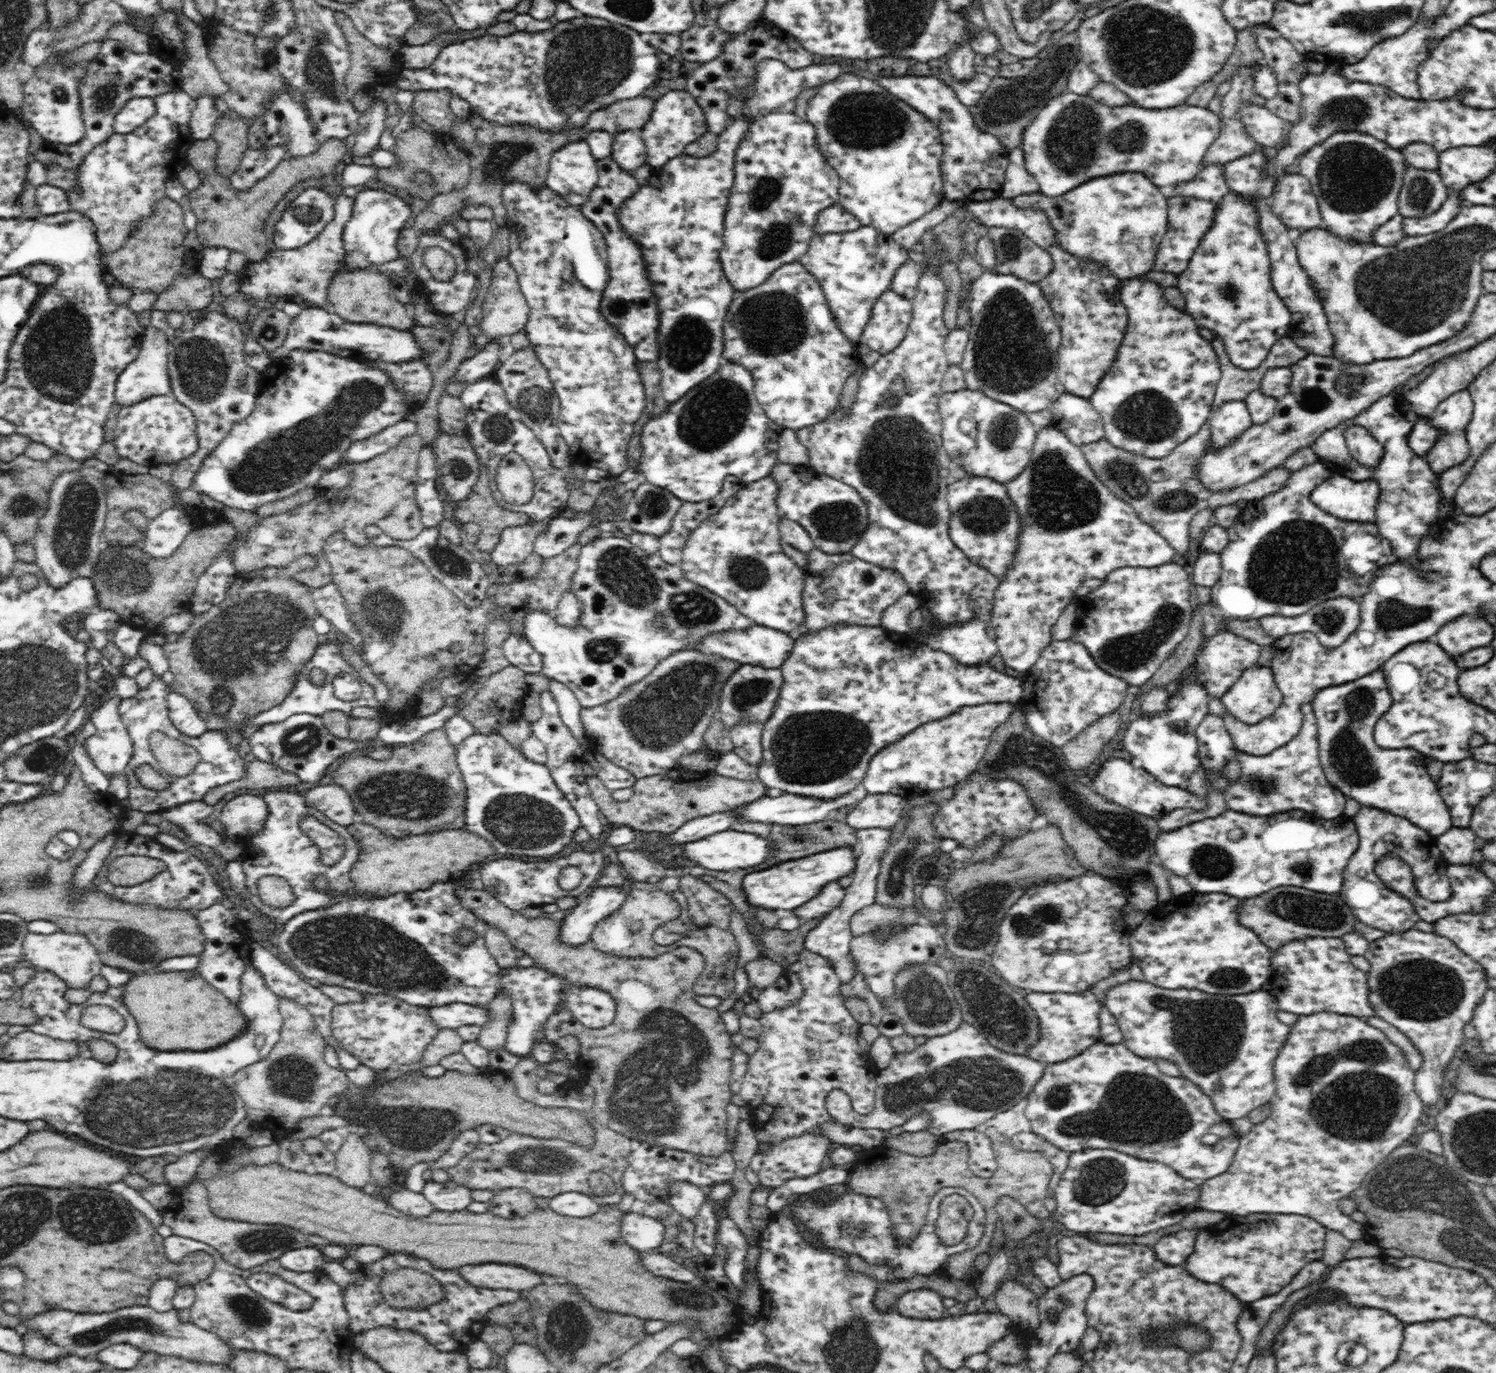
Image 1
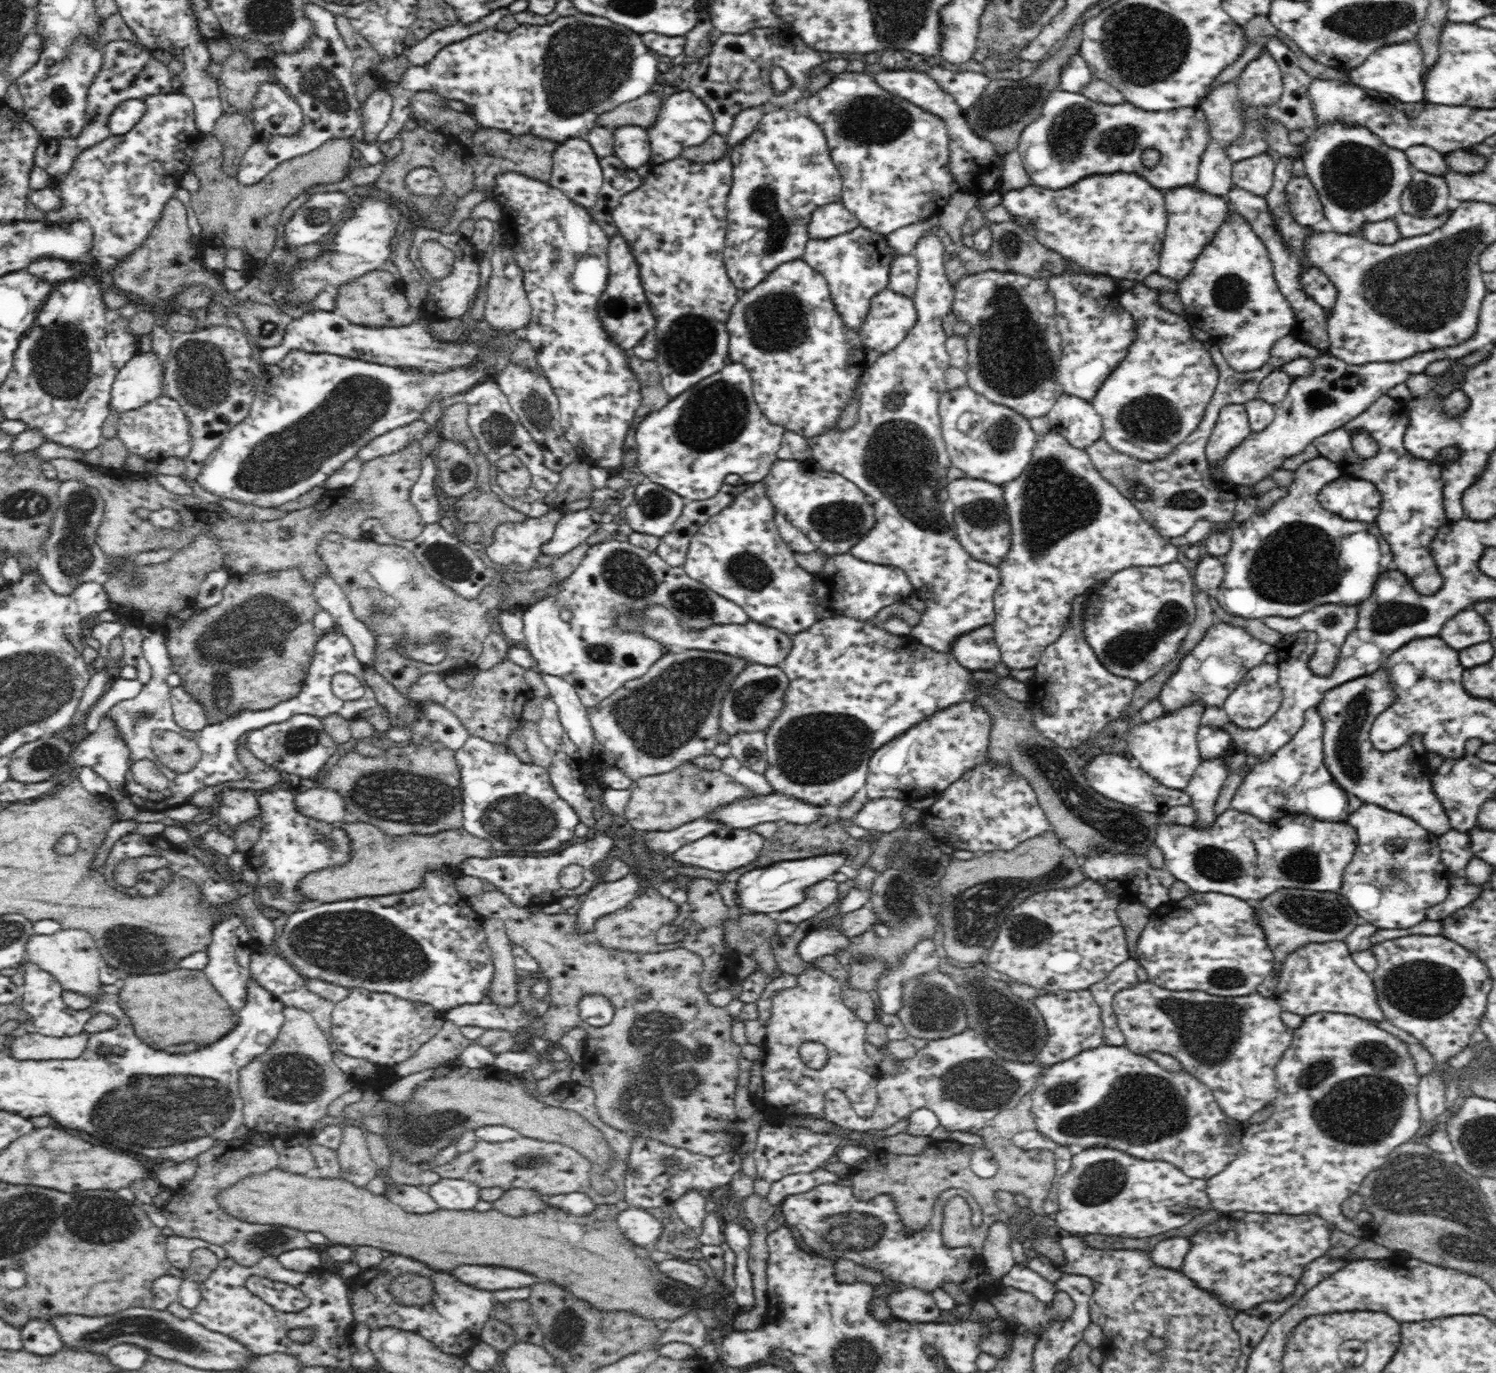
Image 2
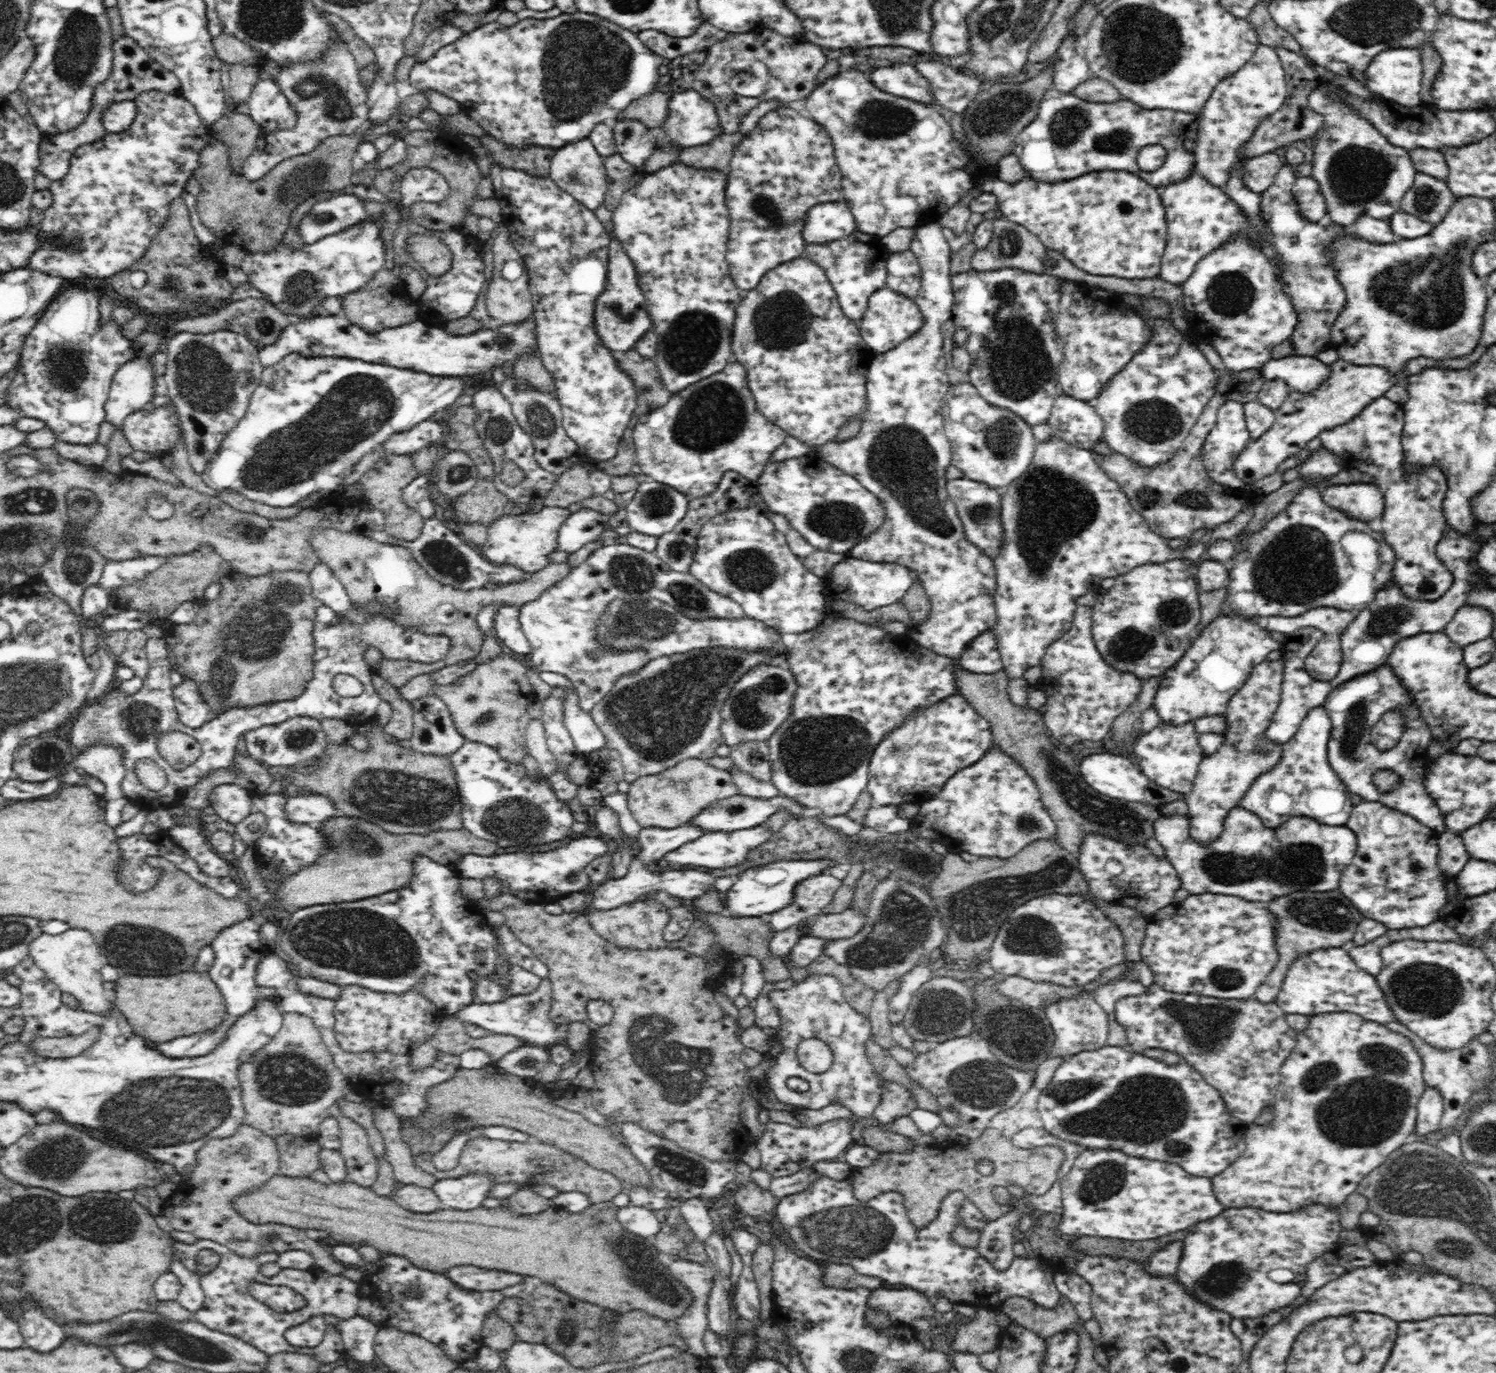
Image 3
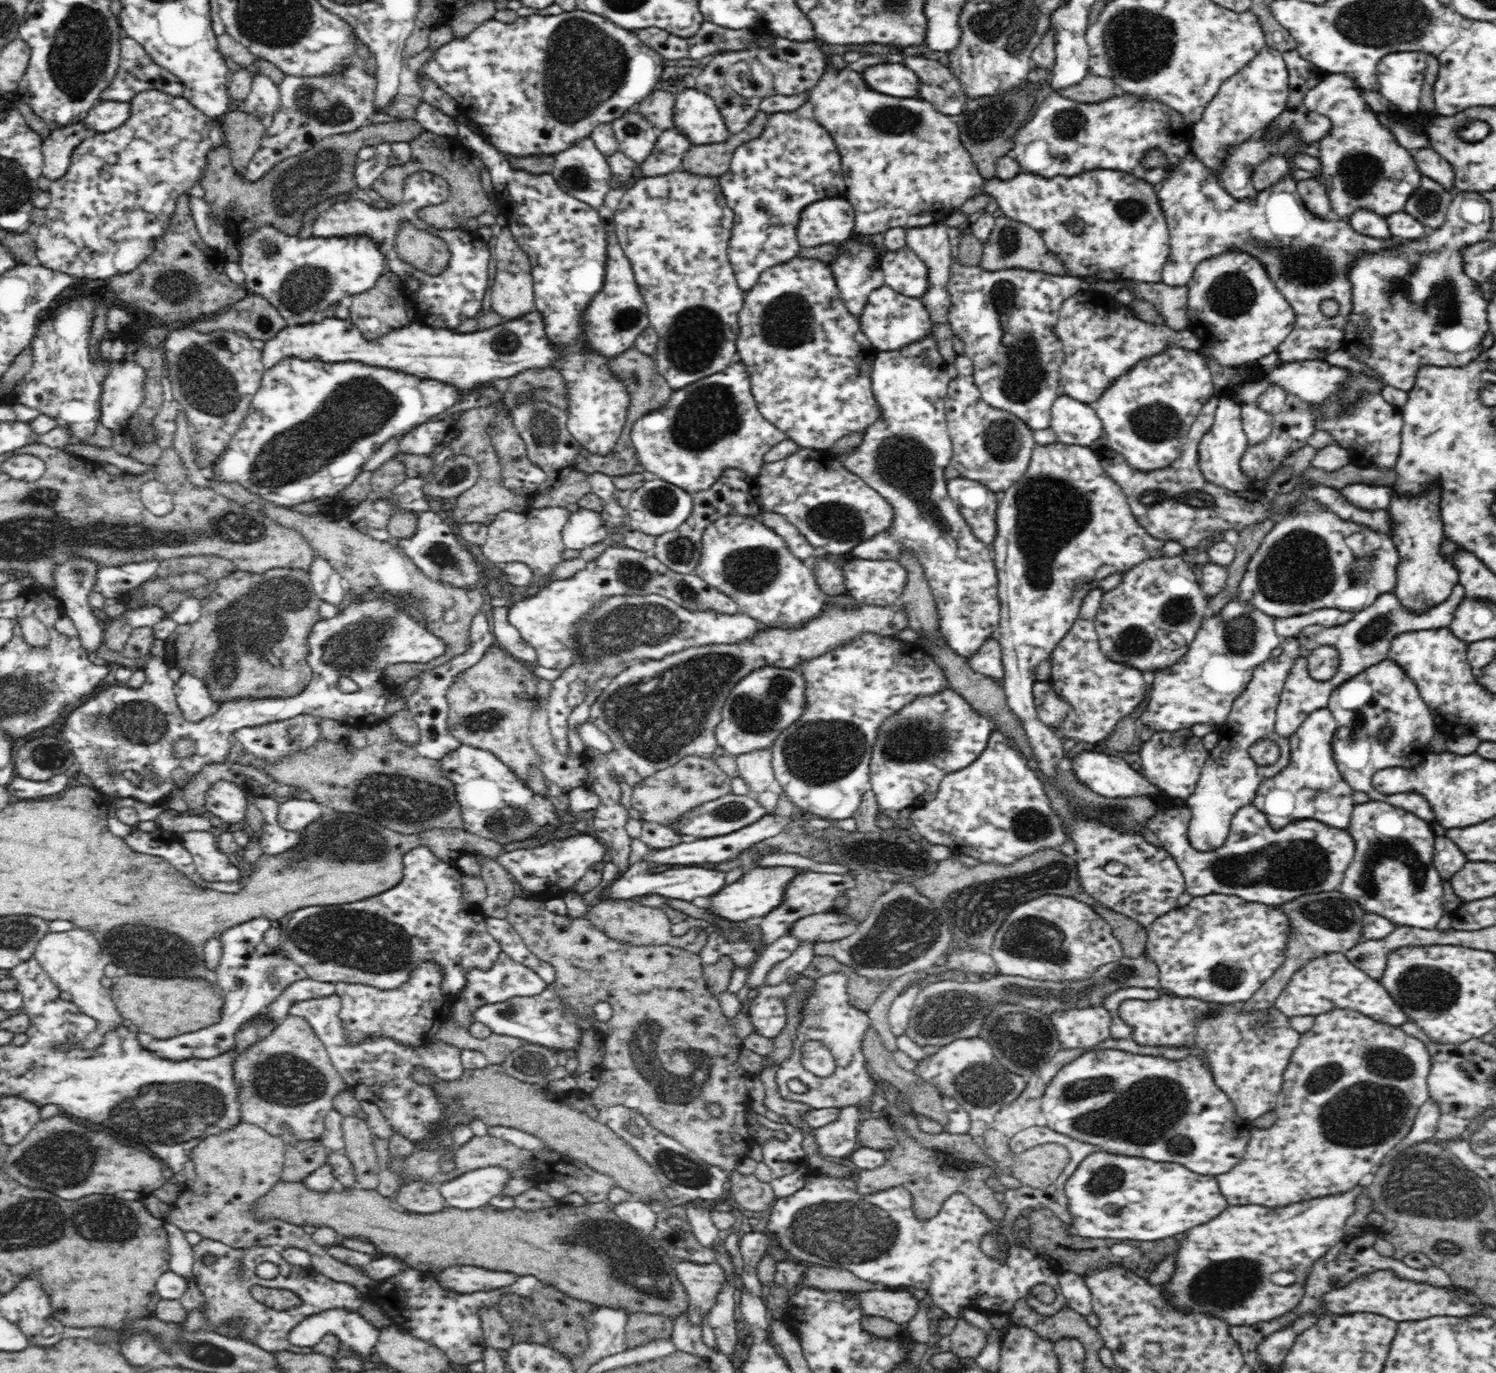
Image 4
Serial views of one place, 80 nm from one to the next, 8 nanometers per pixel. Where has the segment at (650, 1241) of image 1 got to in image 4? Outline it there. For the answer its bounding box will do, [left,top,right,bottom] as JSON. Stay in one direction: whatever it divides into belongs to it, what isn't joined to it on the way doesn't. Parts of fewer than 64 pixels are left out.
[614,1197,657,1234]

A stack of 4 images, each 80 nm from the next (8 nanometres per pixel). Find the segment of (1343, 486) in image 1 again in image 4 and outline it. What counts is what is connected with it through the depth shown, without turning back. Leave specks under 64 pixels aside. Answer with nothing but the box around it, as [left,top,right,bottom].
[1340,484,1392,510]

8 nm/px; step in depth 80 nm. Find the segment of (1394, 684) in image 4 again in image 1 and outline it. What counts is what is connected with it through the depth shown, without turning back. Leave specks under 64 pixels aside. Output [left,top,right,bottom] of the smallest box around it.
[1310,668,1453,837]

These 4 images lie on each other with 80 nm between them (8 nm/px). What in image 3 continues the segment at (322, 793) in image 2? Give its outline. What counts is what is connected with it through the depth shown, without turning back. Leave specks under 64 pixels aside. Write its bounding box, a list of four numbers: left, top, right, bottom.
[285,794,342,824]

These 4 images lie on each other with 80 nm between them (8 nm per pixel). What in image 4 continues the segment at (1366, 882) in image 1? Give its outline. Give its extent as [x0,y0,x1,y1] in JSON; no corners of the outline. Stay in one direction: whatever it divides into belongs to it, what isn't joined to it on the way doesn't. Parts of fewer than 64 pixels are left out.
[1339,801,1447,928]

